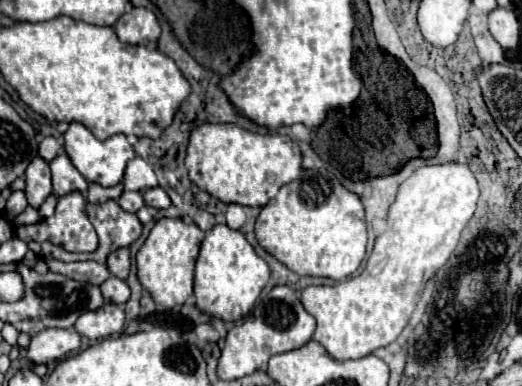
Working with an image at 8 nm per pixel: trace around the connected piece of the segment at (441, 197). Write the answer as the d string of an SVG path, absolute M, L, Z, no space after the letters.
M446 163L446 165L428 165L420 167L412 177L408 177L390 205L388 219L386 219L386 231L376 237L374 249L366 261L366 267L360 275L340 281L336 285L324 285L324 287L306 287L302 291L302 305L304 309L316 319L316 331L314 339L338 361L346 359L360 359L370 355L378 347L390 345L400 331L408 325L410 315L424 291L426 283L426 259L428 255L440 247L440 245L454 245L460 241L460 235L468 221L472 219L476 211L478 201L478 183L474 173L460 163Z

